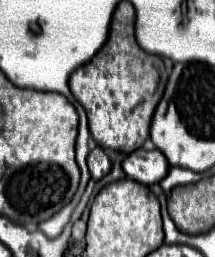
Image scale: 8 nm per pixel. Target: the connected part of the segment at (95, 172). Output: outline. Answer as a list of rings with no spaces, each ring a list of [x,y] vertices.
[[[95,147],[95,149],[89,153],[87,165],[89,165],[91,177],[93,177],[95,181],[99,181],[101,177],[105,177],[105,175],[111,171],[111,159],[107,157],[107,153],[105,153],[103,147]]]

